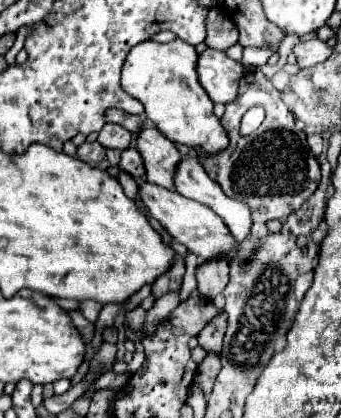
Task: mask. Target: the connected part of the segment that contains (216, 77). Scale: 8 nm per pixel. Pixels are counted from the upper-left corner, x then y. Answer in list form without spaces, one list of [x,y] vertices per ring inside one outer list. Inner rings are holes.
[[[207,48],[203,54],[199,54],[197,64],[199,82],[213,102],[219,104],[233,102],[237,98],[239,80],[243,72],[245,72],[243,64],[231,60],[225,52]]]

